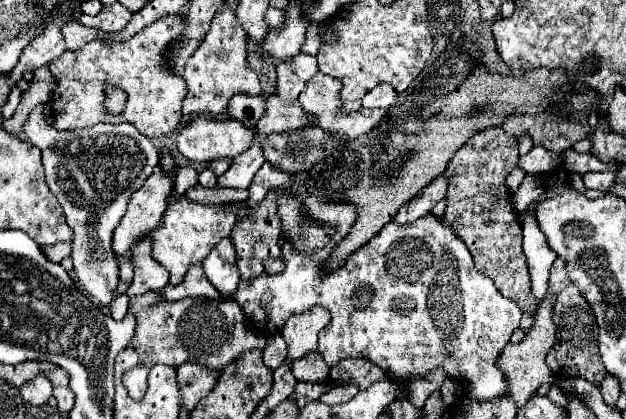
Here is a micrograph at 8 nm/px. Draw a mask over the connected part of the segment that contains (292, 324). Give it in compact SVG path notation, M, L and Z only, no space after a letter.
M314 306L304 314L292 316L282 328L282 336L288 344L288 358L298 360L318 348L318 332L330 322L330 312L322 306Z

